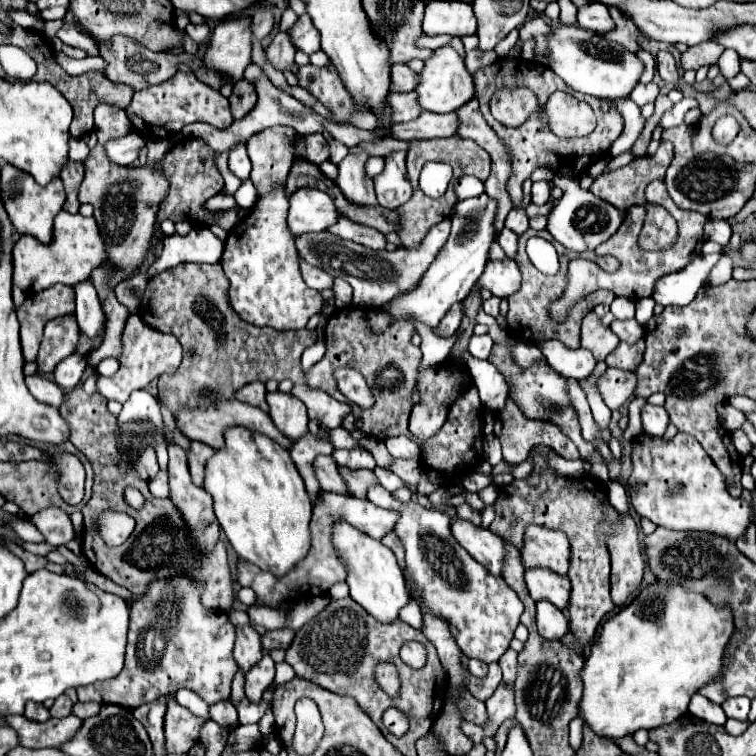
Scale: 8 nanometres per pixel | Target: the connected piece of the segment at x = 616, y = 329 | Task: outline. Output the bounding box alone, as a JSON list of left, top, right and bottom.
[611,319,645,343]

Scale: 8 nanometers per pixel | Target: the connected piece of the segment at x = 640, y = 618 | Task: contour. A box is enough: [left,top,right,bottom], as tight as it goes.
[579,581,733,739]

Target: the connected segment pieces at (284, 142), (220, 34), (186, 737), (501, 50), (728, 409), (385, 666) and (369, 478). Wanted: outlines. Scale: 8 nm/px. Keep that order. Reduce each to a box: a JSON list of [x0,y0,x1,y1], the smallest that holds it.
[[247,127,295,195],[203,17,251,81],[165,701,205,753],[495,29,519,57],[717,403,745,433],[375,662,399,697],[339,467,377,499]]

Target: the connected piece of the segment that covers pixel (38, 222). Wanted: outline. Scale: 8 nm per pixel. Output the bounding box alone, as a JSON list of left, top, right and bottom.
[1,163,65,243]

